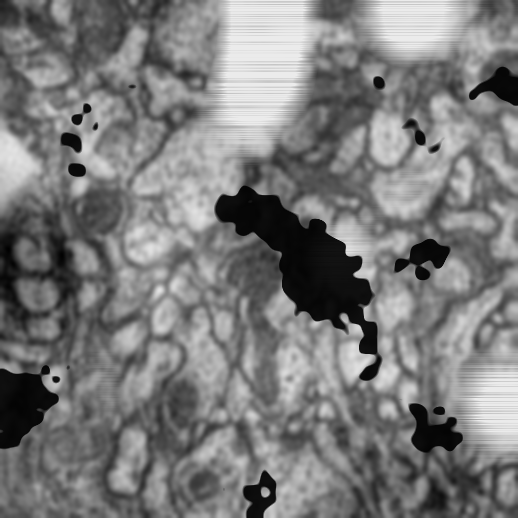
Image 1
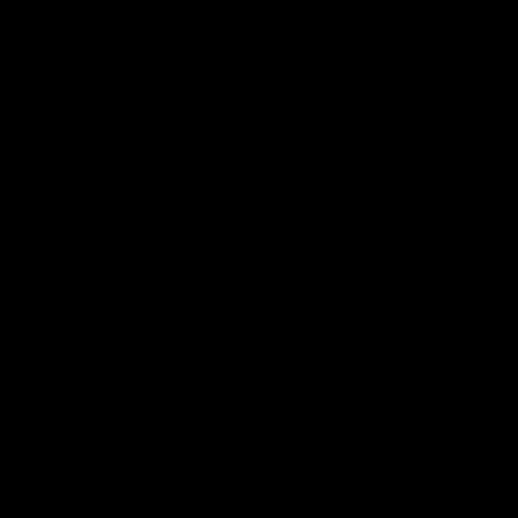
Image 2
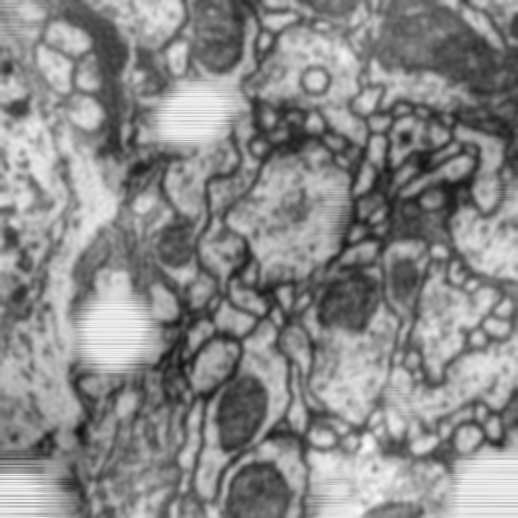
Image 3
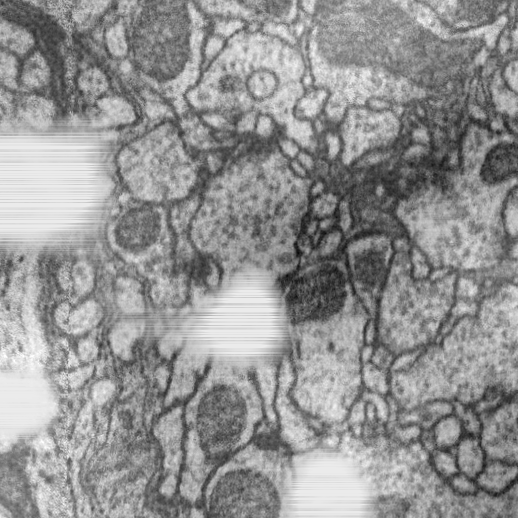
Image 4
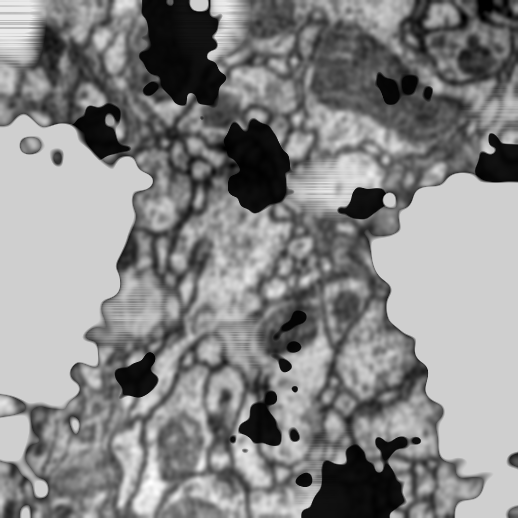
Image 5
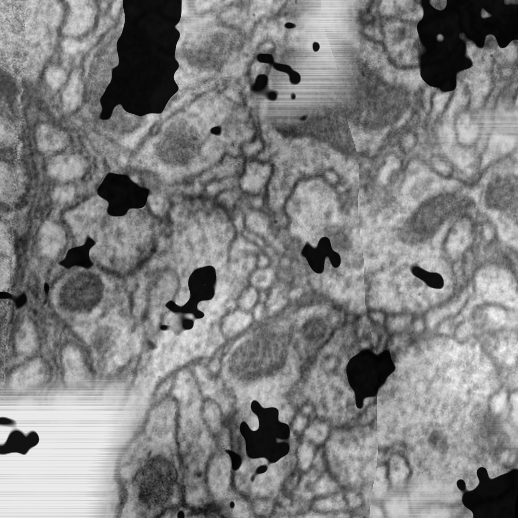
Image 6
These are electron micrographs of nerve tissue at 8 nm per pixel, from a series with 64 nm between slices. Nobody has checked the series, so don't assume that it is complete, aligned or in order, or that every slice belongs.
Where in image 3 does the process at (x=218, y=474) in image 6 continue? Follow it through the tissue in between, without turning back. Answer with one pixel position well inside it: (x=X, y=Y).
(x=319, y=438)

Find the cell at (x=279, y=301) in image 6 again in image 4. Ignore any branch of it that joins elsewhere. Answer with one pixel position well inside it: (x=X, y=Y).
(x=330, y=245)

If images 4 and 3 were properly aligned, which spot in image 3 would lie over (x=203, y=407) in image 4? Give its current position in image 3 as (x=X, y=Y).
(x=228, y=394)

